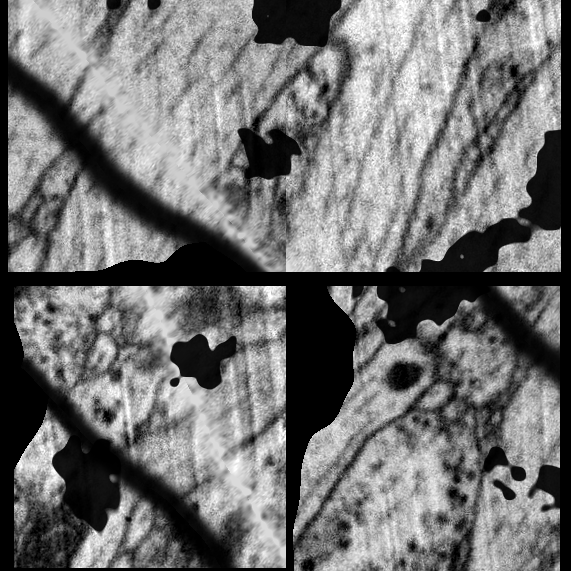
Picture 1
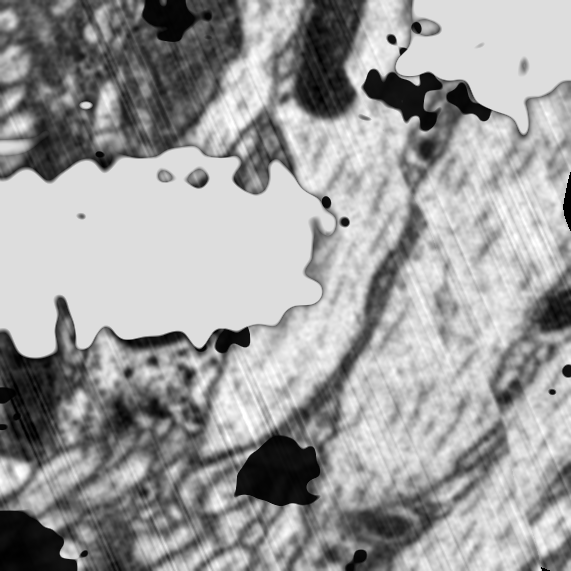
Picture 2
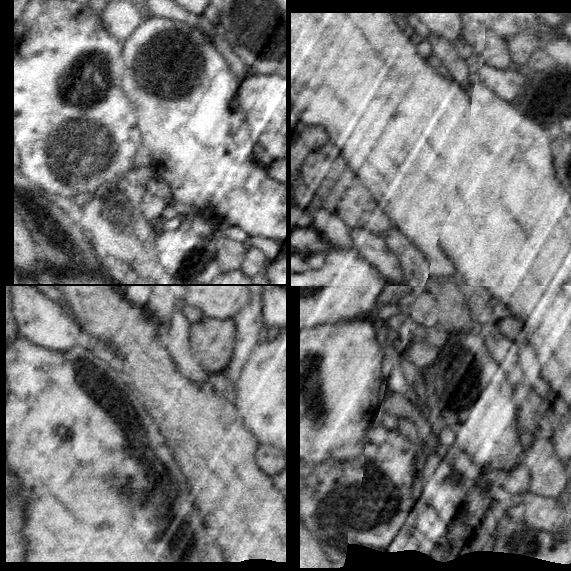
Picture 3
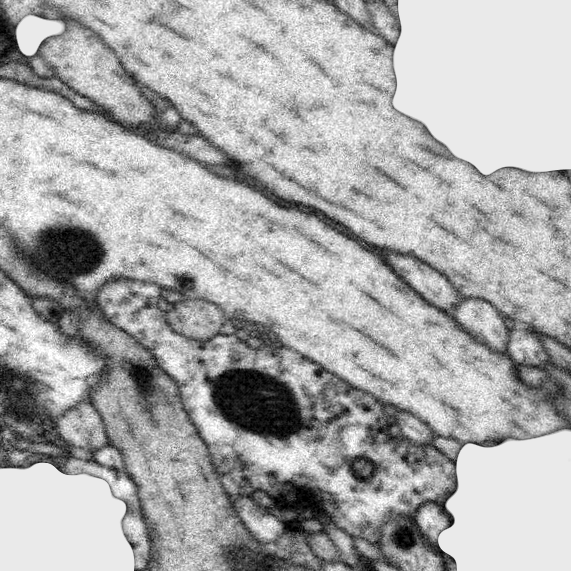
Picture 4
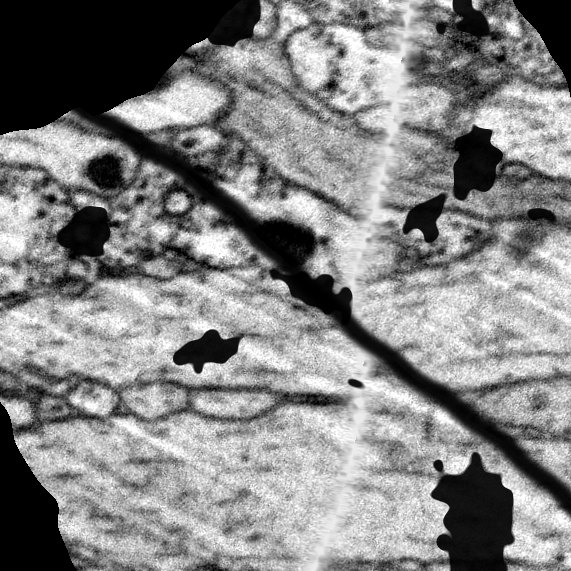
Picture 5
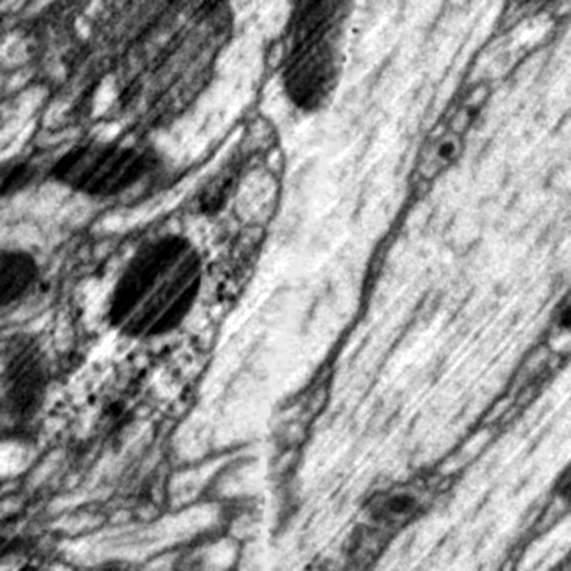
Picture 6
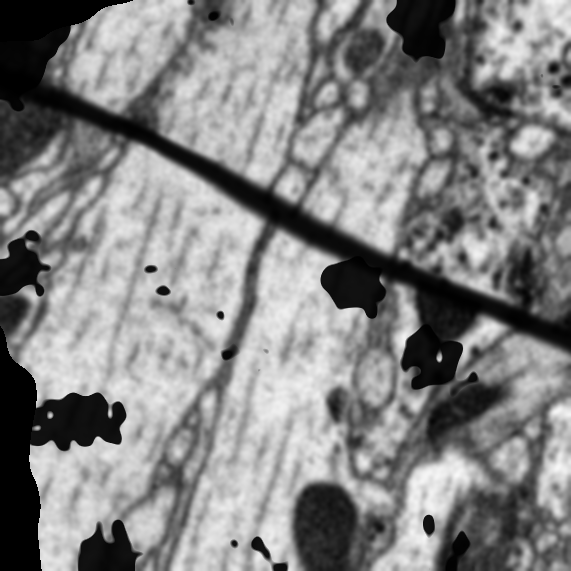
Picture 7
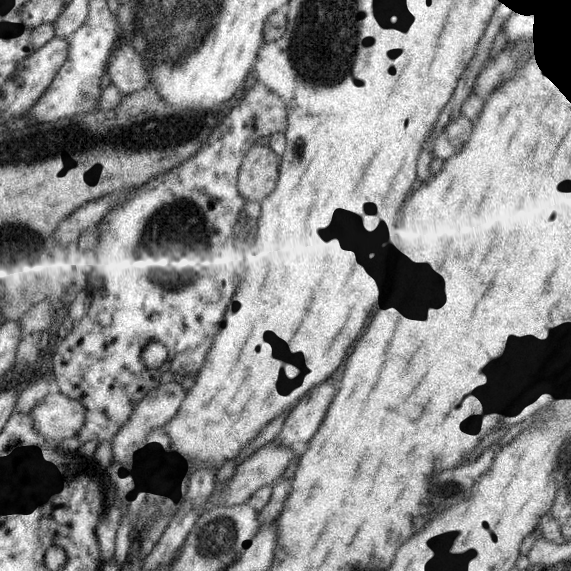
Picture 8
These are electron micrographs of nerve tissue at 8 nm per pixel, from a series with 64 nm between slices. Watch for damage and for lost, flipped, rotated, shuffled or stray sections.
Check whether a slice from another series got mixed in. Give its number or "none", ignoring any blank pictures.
3

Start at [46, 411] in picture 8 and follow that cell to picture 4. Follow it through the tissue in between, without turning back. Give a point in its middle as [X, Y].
[434, 525]

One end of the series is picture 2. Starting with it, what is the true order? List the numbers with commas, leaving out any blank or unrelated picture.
2, 6, 8, 7, 4, 5, 1

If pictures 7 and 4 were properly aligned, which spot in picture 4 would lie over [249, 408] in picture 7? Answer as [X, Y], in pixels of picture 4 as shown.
[189, 193]

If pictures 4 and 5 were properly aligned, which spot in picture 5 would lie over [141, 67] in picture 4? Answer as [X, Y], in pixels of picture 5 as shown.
[551, 445]

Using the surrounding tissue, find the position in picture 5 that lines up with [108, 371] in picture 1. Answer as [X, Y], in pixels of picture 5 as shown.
[378, 49]

